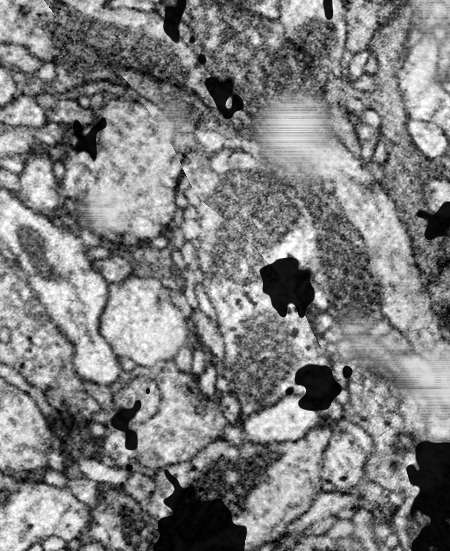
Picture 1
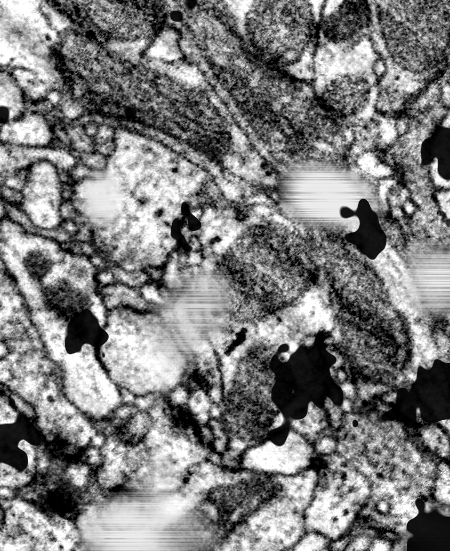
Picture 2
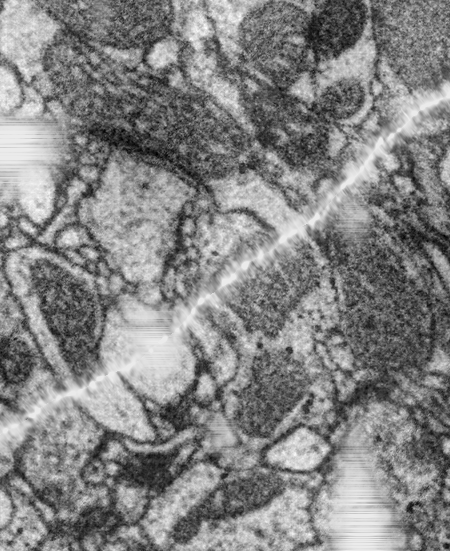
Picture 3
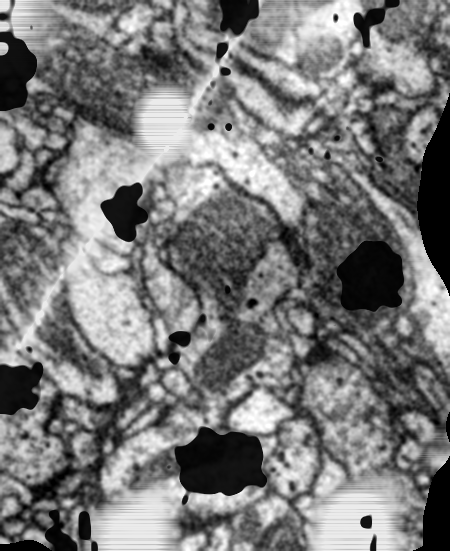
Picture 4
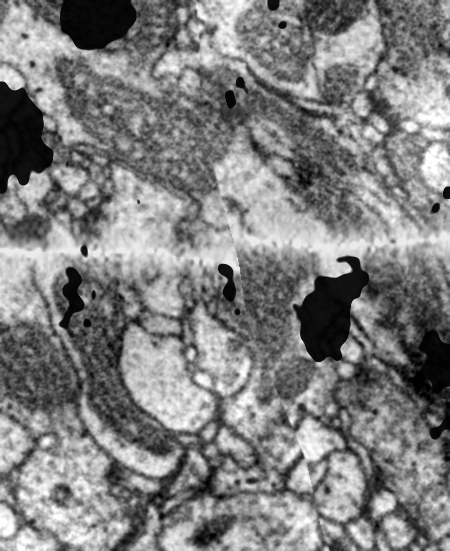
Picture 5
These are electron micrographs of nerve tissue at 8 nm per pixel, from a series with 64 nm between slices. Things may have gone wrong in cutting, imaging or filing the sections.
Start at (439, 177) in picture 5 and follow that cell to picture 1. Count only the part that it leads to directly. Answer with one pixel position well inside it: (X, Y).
(425, 99)

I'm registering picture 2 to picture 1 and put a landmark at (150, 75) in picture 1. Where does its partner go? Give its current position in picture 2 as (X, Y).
(177, 124)

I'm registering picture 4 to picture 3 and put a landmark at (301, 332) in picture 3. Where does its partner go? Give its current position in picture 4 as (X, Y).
(259, 293)

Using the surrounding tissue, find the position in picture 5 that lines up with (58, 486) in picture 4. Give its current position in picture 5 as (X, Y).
(113, 550)

